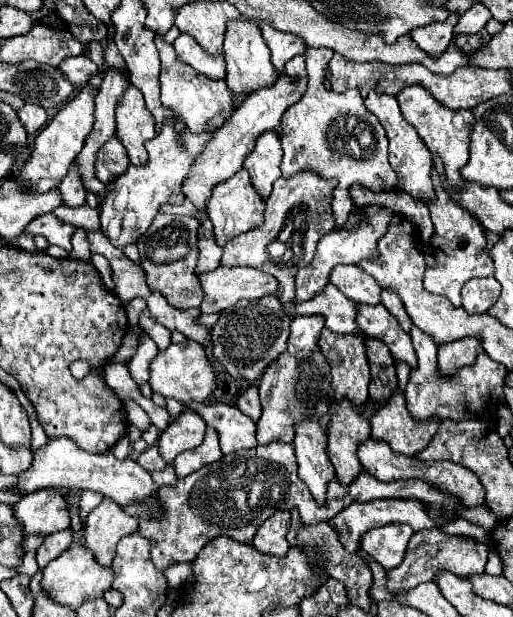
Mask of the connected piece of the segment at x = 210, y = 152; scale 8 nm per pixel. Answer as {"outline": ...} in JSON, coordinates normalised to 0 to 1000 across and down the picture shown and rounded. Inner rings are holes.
{"outline":[[[577,89],[558,102],[558,118],[542,125],[542,131],[530,141],[495,147],[491,154],[483,154],[476,160],[476,167],[468,170],[468,177],[460,177],[460,183],[448,190],[448,196],[441,203],[433,203],[429,209],[417,212],[413,225],[405,229],[405,235],[398,238],[398,245],[390,248],[390,254],[382,254],[382,261],[374,264],[374,274],[366,280],[366,287],[359,290],[355,300],[355,313],[363,323],[374,326],[374,332],[382,339],[398,339],[402,326],[409,319],[409,310],[448,290],[460,277],[472,274],[476,267],[476,254],[483,254],[483,248],[491,248],[491,238],[499,232],[499,222],[507,222],[507,216],[534,209],[546,203],[546,193],[554,186],[554,180],[577,167],[593,147],[596,147],[596,112],[593,112],[593,89]],[[561,122],[581,122],[585,131],[569,135],[561,128]]]}

